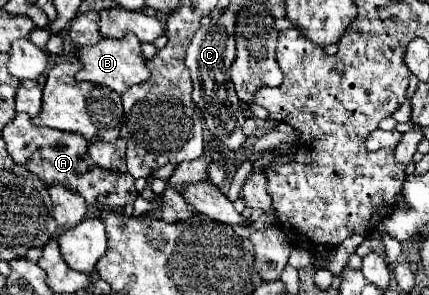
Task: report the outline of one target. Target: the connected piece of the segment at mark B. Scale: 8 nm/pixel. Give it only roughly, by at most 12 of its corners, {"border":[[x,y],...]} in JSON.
{"border":[[103,38],[75,50],[79,80],[117,94],[151,76],[141,42]]}

